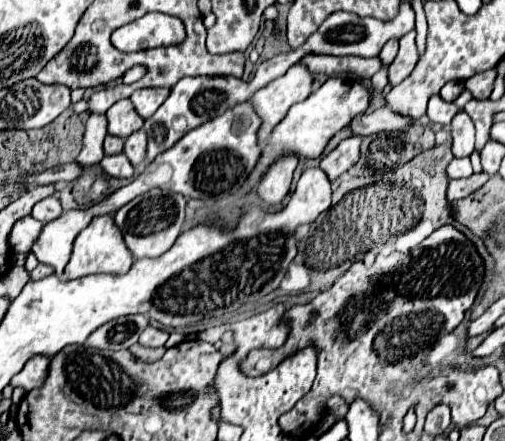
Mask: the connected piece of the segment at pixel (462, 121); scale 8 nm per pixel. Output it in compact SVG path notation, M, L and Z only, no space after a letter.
M457 112L457 116L451 122L453 126L453 154L457 158L469 156L475 148L475 128L473 122L469 120L467 112Z

